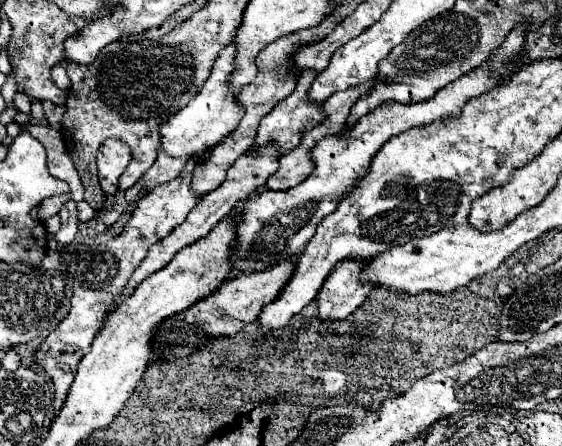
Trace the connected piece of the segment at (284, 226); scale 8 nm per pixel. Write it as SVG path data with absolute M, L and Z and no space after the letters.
M516 27L516 31L512 31L512 35L508 35L508 39L502 43L500 51L496 51L496 55L488 59L488 63L456 79L456 83L450 83L448 87L438 91L436 97L414 105L384 103L384 107L376 107L376 111L364 115L364 119L360 119L360 123L352 127L352 135L348 135L348 139L342 137L340 141L336 135L322 139L312 151L314 173L306 181L286 191L262 191L254 199L246 201L240 211L236 211L244 213L242 221L238 223L238 257L234 259L236 269L242 273L264 271L282 259L300 255L308 241L314 237L320 221L336 211L340 199L344 199L344 195L348 195L368 173L372 155L380 151L380 147L390 137L400 135L402 131L408 131L412 127L432 123L432 119L448 119L448 115L460 115L460 109L464 107L464 103L468 103L468 99L476 99L476 95L484 95L484 91L492 91L492 87L508 81L518 71L516 61L522 61L526 33L528 27Z

